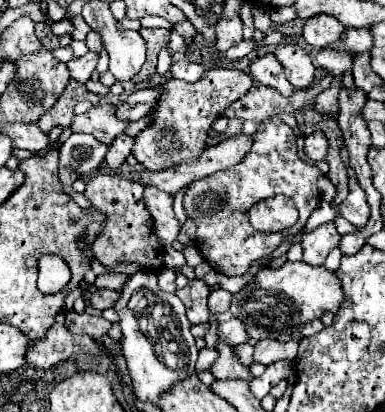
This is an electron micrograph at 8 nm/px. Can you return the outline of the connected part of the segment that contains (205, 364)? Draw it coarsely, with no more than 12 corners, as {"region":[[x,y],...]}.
{"region":[[200,350],[196,370],[210,370],[216,350]]}

